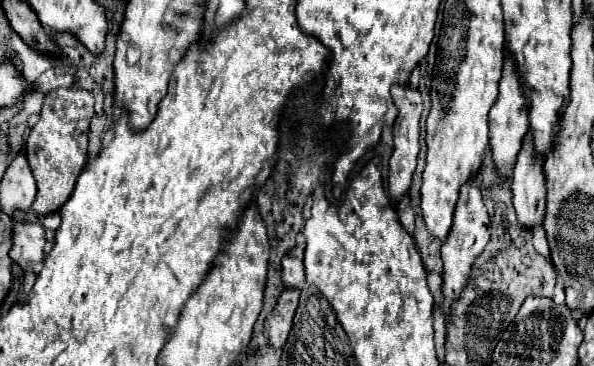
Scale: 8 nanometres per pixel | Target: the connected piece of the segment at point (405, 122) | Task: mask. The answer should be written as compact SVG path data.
M392 87L392 99L394 105L398 107L398 117L394 121L392 133L394 133L394 153L390 157L390 167L388 167L388 193L392 199L400 201L412 183L412 173L416 169L416 157L418 157L418 137L420 137L420 113L422 113L422 97L420 91L410 89L410 87Z

